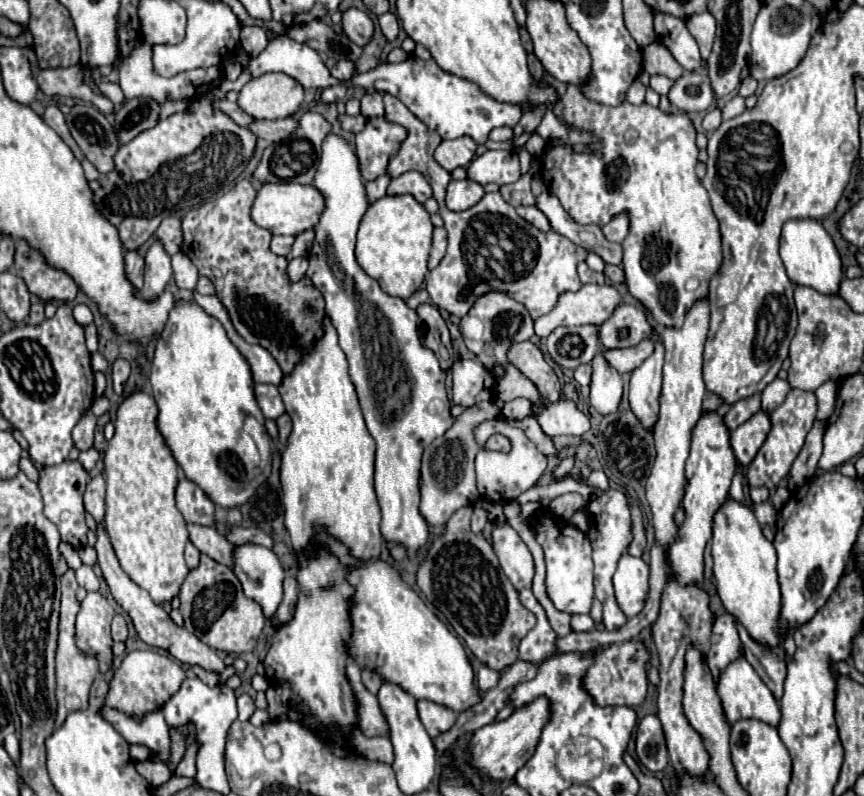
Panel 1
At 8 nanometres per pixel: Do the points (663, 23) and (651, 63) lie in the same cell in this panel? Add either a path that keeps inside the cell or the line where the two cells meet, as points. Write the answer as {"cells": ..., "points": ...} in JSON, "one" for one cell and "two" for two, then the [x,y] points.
{"cells":"two","points":[[655,42],[664,45],[672,54],[672,57],[676,59],[677,64],[680,64],[685,71]]}

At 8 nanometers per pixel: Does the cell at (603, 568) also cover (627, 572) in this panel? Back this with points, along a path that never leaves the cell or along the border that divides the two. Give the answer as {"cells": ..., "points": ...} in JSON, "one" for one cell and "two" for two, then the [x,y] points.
{"cells":"two","points":[[627,552],[620,555],[617,569],[612,579],[616,603],[620,606],[627,620]]}

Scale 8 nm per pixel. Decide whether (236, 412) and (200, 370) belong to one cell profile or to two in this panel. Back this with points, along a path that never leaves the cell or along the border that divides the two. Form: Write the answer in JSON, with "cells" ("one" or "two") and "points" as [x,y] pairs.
{"cells":"one","points":[[230,410]]}

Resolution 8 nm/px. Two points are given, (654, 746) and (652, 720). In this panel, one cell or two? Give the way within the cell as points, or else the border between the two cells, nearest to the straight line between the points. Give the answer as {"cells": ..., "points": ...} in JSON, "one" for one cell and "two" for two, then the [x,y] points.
{"cells":"one","points":[[657,733]]}

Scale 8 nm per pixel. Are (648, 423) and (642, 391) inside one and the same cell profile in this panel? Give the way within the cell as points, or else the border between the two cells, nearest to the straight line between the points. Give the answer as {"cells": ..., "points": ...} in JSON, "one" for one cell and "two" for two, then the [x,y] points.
{"cells":"one","points":[[645,418]]}

